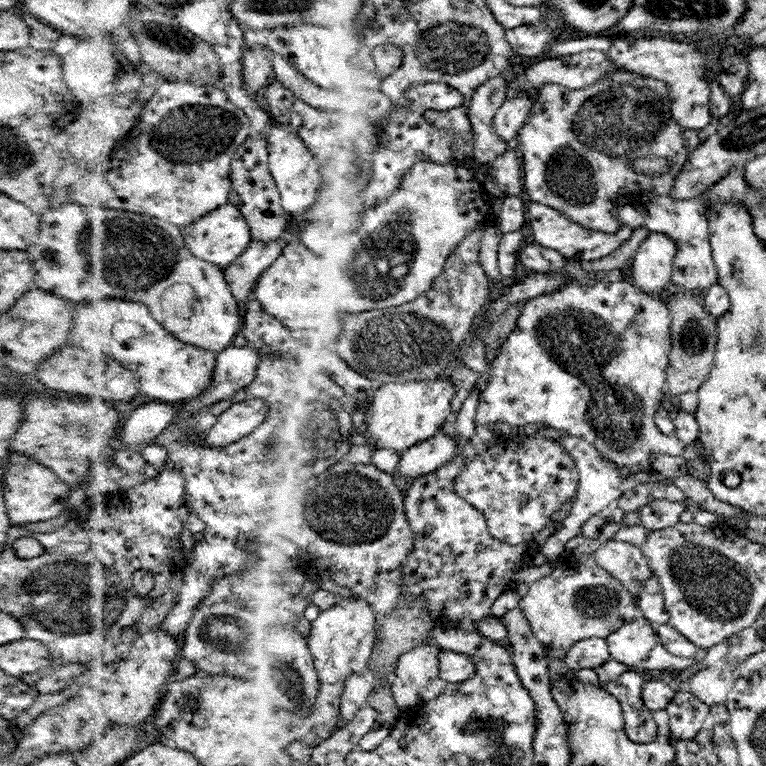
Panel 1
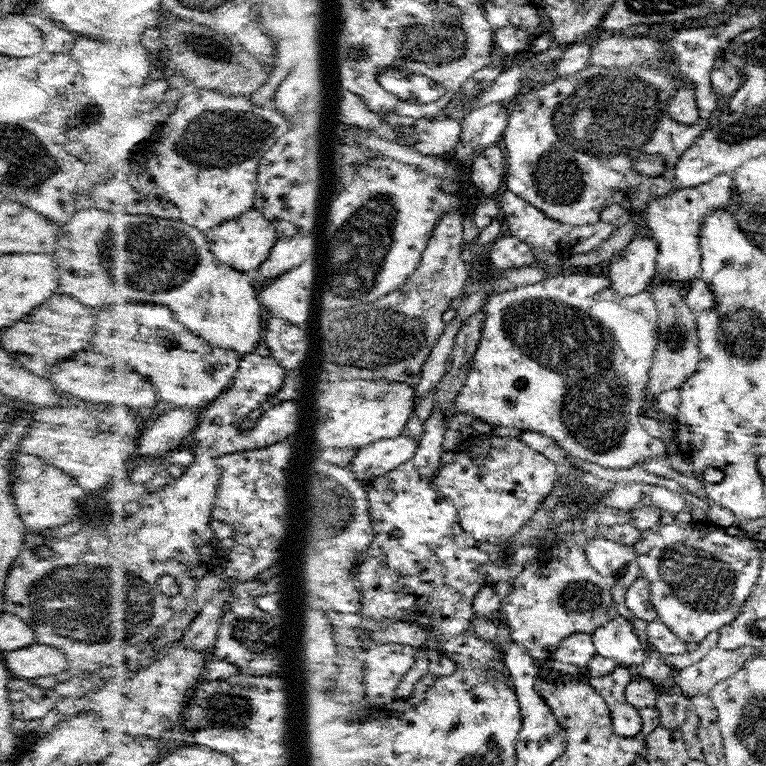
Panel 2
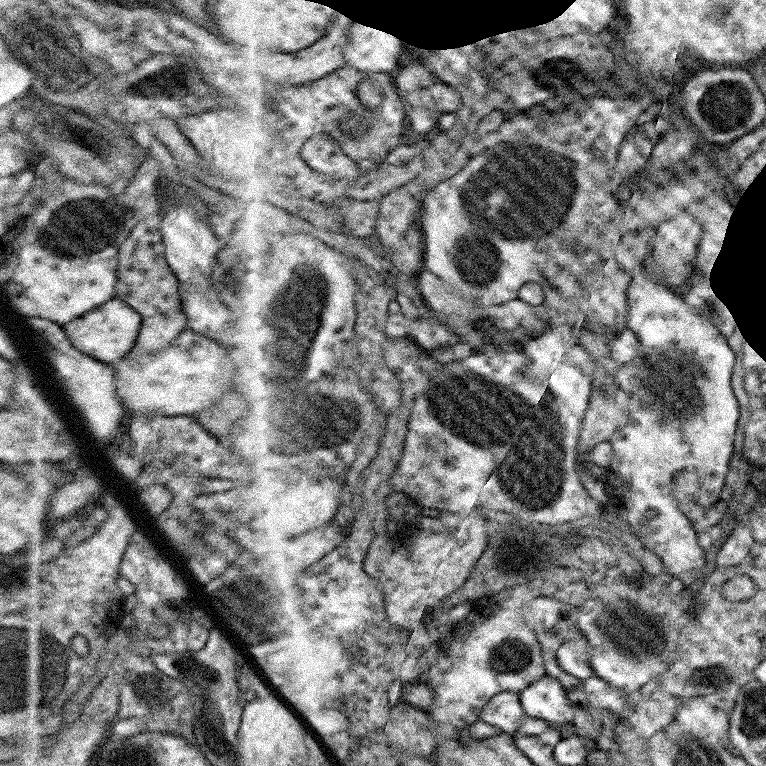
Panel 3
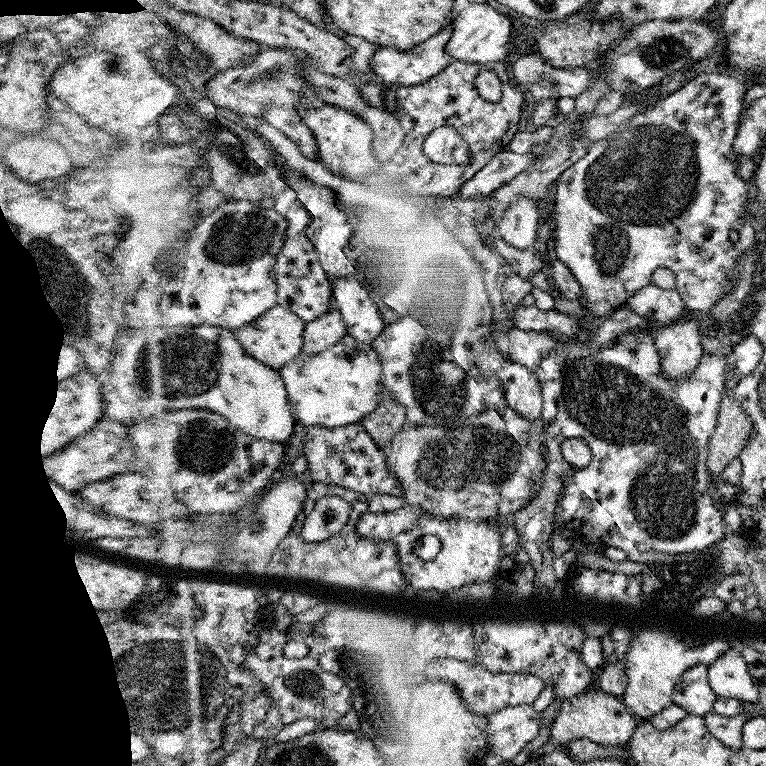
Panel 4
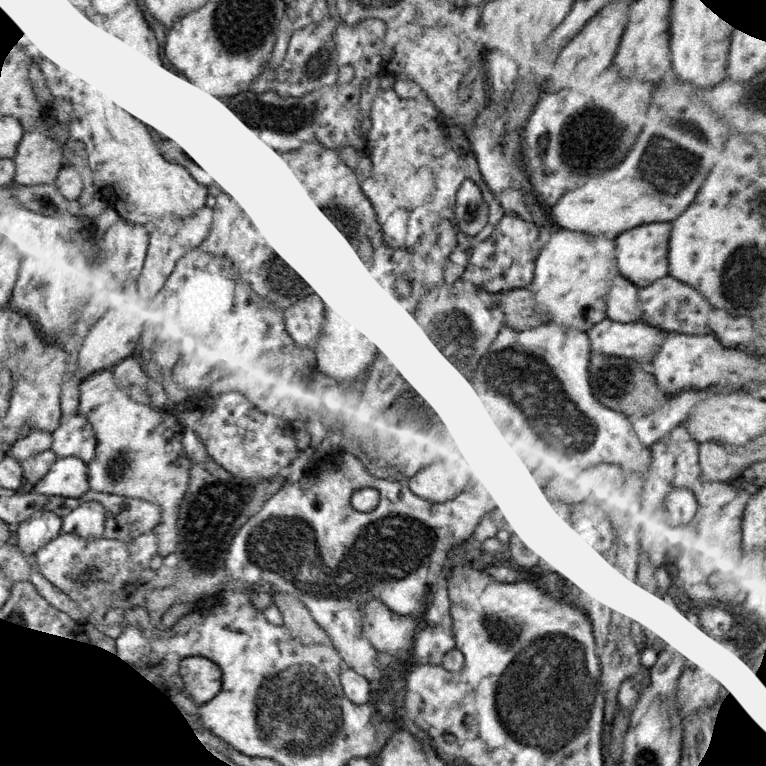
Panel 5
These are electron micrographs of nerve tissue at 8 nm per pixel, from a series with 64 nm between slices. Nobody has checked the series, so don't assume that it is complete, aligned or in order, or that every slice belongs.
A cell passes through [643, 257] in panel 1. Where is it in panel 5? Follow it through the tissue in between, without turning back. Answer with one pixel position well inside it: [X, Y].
[382, 629]

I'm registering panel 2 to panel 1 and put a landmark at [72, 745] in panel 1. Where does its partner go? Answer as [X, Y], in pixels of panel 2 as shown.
[90, 750]

